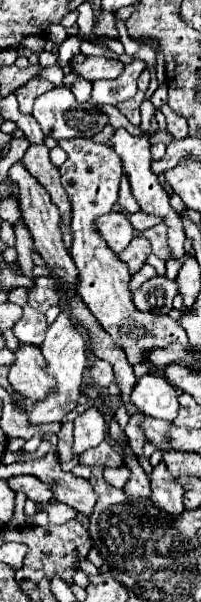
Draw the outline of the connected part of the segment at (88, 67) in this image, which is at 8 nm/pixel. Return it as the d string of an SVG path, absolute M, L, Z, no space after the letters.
M82 53L74 55L70 59L70 69L84 77L86 81L94 83L98 79L116 79L122 75L122 65L118 59L108 59L108 57L86 57Z

